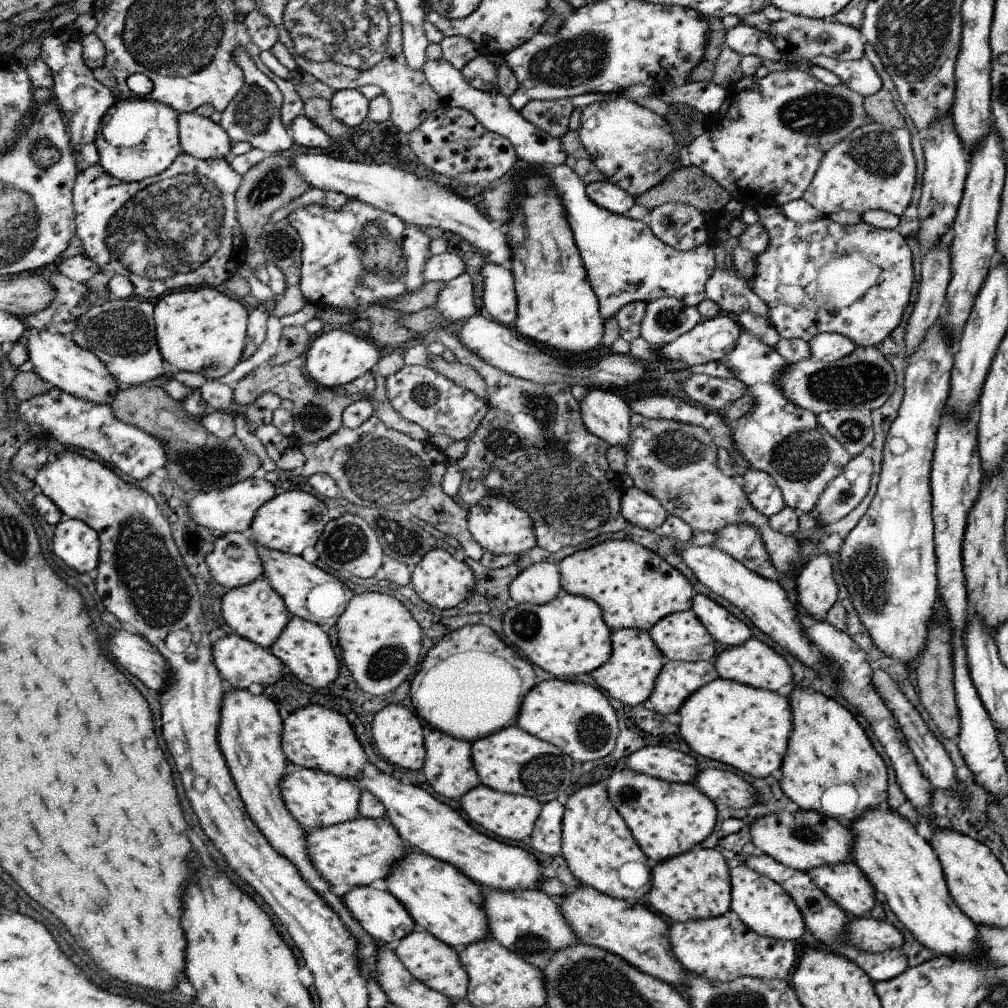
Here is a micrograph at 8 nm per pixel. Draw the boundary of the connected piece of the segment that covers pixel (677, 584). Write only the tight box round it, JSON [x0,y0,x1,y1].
[559,539,695,631]

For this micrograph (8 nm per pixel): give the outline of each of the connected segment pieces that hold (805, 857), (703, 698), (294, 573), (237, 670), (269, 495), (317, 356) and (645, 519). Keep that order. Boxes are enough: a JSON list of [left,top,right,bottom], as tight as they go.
[[750,811,853,872],[678,677,792,778],[254,542,355,627],[213,633,284,690],[186,479,276,533],[303,327,383,389],[621,486,669,531]]

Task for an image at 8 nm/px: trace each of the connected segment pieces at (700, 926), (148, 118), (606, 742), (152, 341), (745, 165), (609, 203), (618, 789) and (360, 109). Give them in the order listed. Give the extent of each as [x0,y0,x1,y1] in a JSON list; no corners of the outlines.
[[669,911,796,983],[94,96,181,182],[515,679,619,762],[69,296,169,385],[687,69,867,208],[585,181,635,214],[606,769,718,864],[329,89,369,128]]

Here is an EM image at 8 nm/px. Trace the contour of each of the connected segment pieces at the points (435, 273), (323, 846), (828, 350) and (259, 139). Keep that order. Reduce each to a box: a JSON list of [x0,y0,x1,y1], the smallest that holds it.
[[423,250,466,282],[306,816,412,898],[809,333,857,363],[220,47,293,154]]

